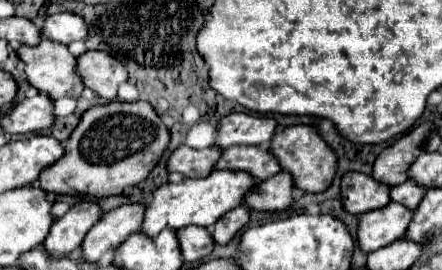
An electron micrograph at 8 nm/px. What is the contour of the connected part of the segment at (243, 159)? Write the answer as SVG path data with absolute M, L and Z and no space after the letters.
M235 145L229 149L223 149L219 163L215 169L239 169L251 173L257 181L265 181L267 177L273 177L275 173L281 173L279 161L275 157L269 157L269 149L265 147L247 147L247 145Z

